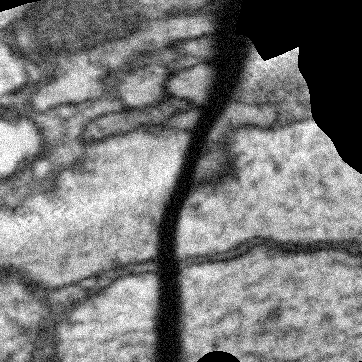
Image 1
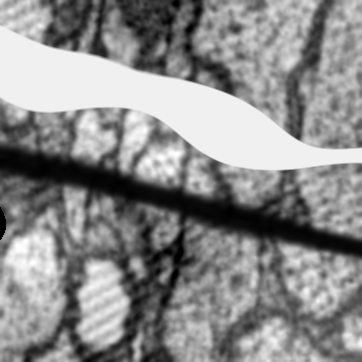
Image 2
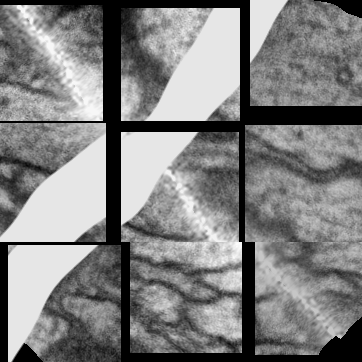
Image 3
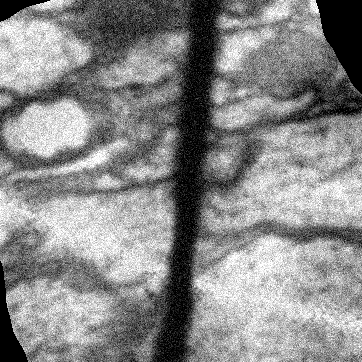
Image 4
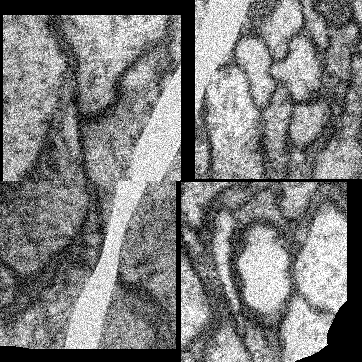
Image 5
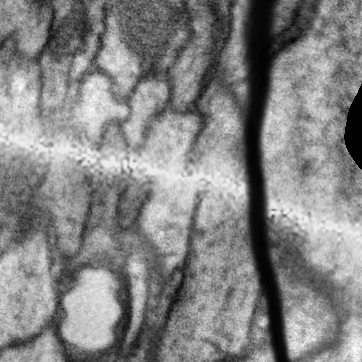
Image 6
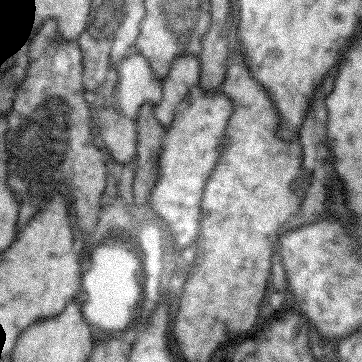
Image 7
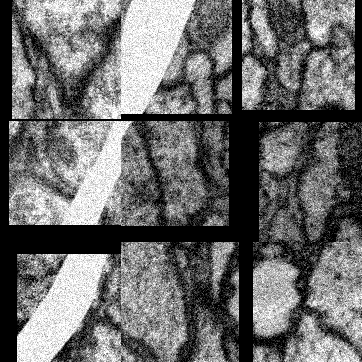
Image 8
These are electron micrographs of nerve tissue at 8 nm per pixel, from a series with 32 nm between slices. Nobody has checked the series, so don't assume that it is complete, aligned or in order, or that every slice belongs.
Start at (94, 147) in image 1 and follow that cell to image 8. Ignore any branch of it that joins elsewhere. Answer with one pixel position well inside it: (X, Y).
(171, 132)

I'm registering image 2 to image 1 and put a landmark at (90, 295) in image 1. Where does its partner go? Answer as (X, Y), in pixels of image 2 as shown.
(276, 268)

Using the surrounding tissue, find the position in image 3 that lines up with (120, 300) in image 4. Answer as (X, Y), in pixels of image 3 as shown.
(13, 71)

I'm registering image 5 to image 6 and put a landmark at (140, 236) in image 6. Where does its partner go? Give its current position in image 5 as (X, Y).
(224, 188)

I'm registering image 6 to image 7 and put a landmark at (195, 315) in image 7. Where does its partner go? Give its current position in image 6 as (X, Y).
(182, 336)

